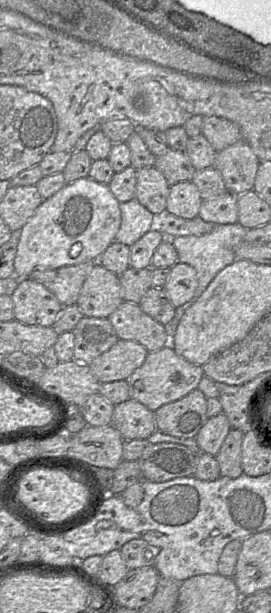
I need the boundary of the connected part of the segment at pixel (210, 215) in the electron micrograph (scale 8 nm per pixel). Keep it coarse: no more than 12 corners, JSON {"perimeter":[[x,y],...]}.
{"perimeter":[[238,195],[203,200],[199,217],[214,224],[238,222]]}

